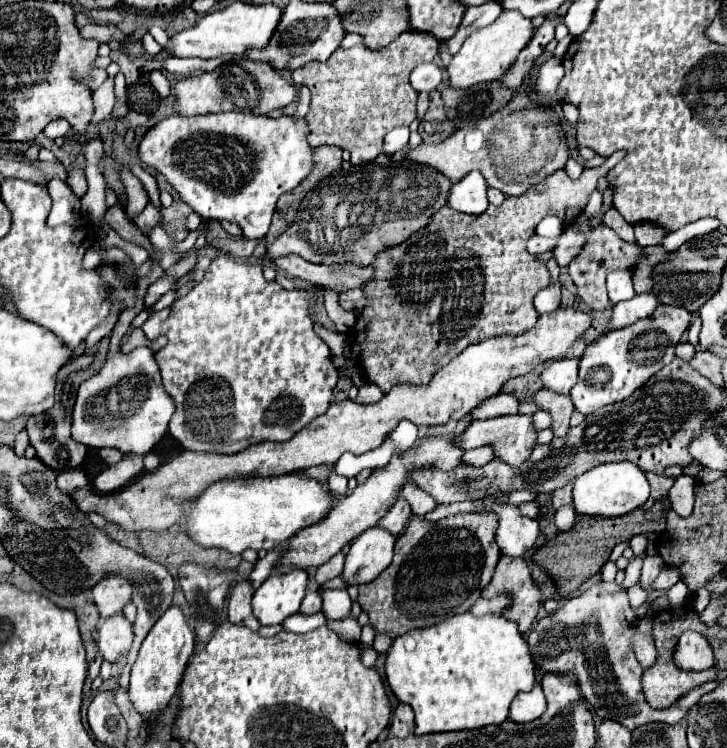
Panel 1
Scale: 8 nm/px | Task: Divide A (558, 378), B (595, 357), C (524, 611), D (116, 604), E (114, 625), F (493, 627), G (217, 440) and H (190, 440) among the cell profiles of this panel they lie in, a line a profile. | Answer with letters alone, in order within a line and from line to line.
A
B
C
D
E
F
G H

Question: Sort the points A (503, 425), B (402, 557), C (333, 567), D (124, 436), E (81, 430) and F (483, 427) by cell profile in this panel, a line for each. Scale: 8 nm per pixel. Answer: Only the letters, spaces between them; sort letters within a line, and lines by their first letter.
A F
B
C
D E

